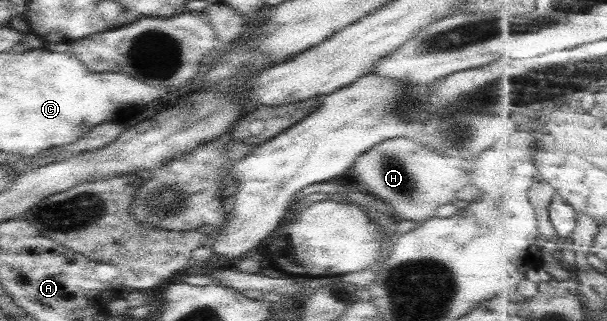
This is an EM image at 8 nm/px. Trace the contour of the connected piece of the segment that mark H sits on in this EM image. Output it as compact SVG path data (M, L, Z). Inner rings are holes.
M406 137L382 141L362 153L352 164L354 177L366 185L370 195L390 201L388 209L394 209L398 217L422 223L434 215L434 209L454 201L456 191L468 185L468 171L450 163L441 153L426 149Z

